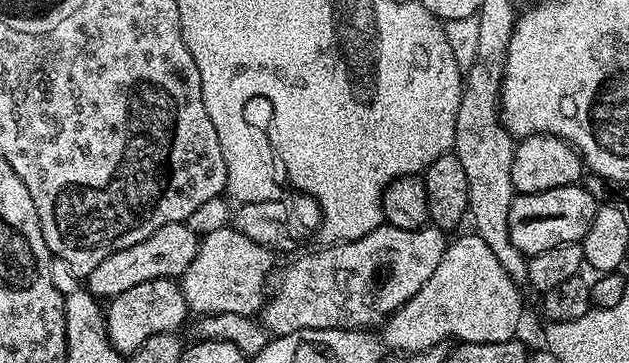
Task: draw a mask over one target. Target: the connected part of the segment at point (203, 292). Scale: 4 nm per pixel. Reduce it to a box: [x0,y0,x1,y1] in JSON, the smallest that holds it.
[178,225,273,317]

